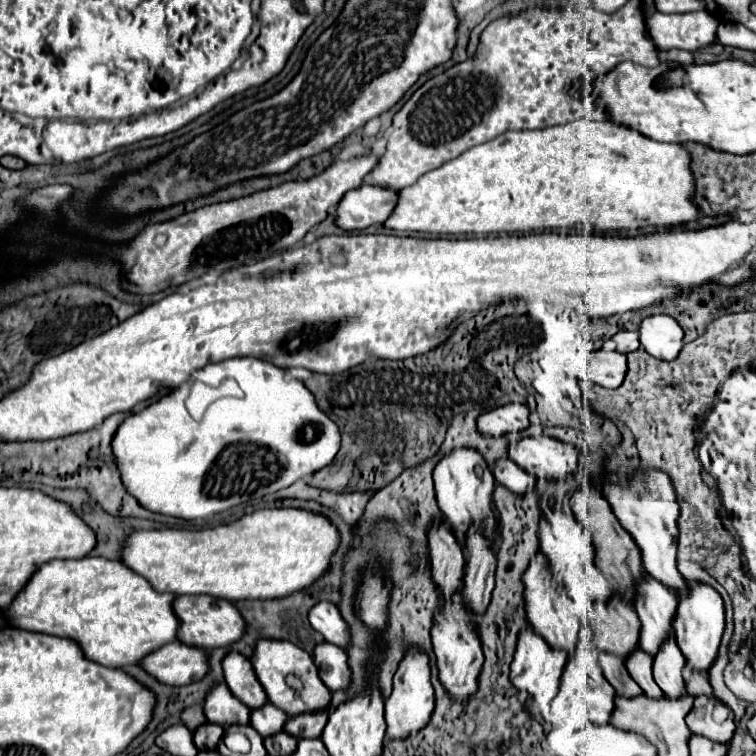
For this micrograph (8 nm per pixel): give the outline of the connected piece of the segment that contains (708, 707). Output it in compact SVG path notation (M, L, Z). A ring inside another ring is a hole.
M697 696L693 710L687 714L687 726L691 728L693 734L705 736L713 742L729 742L735 732L733 712L729 712L727 718L719 722L713 714L715 706L717 706L715 696Z

